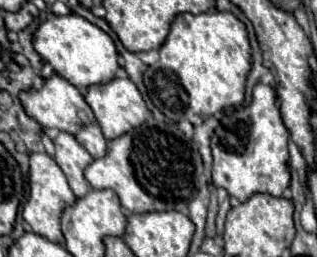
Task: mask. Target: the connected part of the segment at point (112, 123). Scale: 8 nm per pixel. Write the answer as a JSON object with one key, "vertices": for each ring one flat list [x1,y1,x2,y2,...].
{"vertices":[[113,79,109,83,91,85,85,91,85,101,93,109,107,139,115,139,131,131,151,115,141,93,129,79]]}

